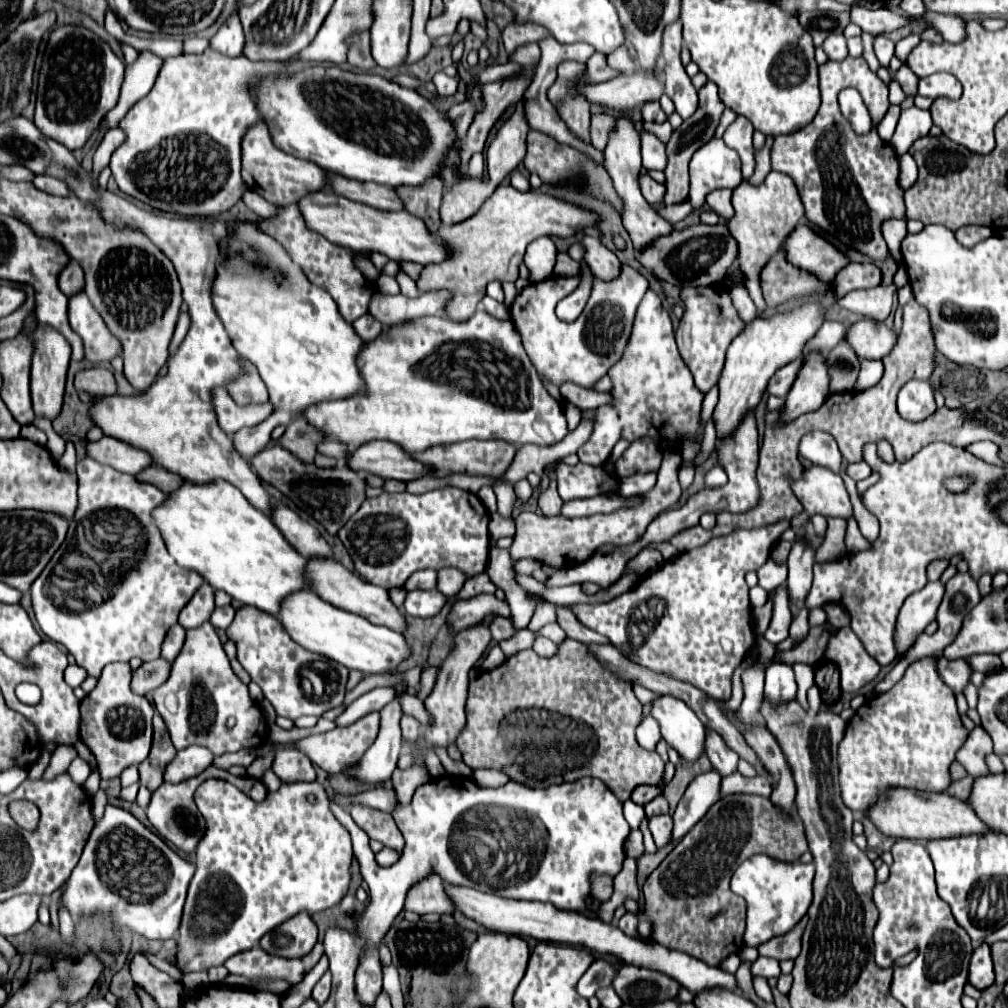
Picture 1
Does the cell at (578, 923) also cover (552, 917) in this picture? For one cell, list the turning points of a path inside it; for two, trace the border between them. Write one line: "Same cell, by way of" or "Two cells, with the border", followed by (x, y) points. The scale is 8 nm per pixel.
Same cell, by way of (568, 922)

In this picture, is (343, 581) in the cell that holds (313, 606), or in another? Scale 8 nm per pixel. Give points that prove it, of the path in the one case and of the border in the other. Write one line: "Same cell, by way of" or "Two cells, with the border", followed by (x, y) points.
Two cells, with the border (313, 590), (323, 600), (341, 610), (362, 616), (373, 624), (386, 626), (395, 632), (403, 633)

